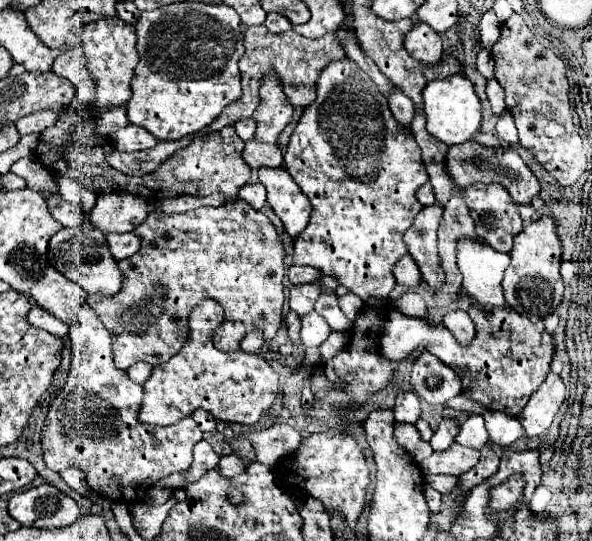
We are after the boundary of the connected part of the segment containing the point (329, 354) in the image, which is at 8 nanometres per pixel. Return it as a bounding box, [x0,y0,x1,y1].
[320,332,344,362]

